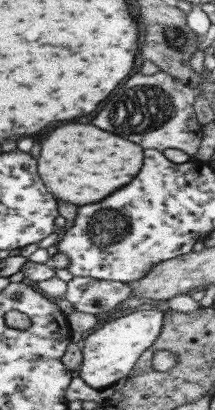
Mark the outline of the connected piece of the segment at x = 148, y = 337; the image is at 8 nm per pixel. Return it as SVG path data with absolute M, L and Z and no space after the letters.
M161 308L150 311L139 310L134 313L121 313L116 319L94 328L92 332L83 336L81 364L75 375L86 385L97 390L127 378L140 353L146 351L158 337L162 317Z

